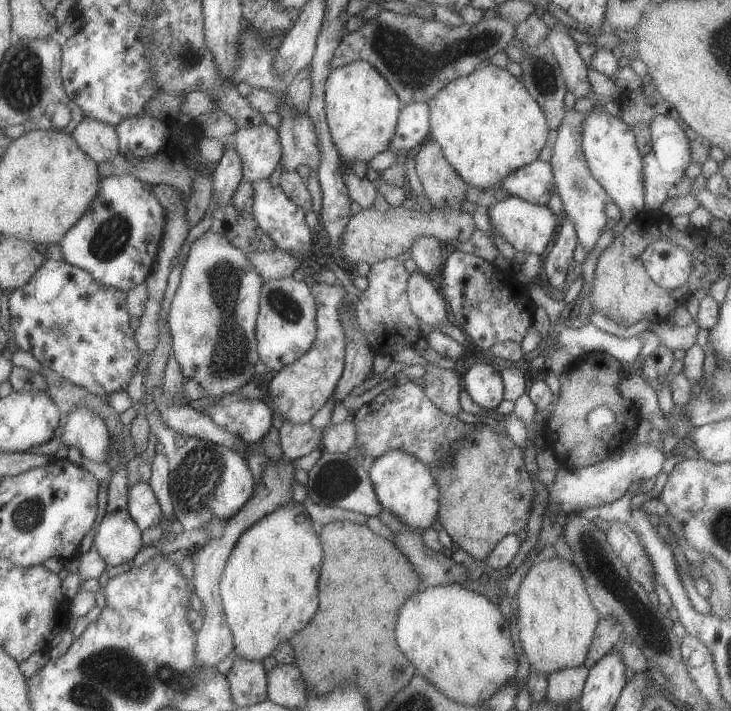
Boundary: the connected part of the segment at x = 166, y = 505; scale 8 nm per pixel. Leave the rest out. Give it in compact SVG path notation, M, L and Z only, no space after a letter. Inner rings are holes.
M157 454L151 464L151 479L149 485L152 487L163 515L169 519L169 527L172 526L174 518L174 503L170 492L170 469L166 455Z

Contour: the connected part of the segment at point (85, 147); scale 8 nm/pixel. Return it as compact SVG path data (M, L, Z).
M84 116L71 134L78 146L94 162L108 162L119 153L119 136L115 126Z

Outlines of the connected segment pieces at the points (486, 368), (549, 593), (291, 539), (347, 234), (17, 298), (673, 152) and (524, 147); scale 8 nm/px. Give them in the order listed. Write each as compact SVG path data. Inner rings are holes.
M477 364L465 370L464 386L478 406L496 409L504 400L504 383L501 374L491 365Z
M554 556L540 562L537 566L532 566L525 574L516 598L519 603L517 624L520 634L518 638L522 644L522 650L526 652L531 670L542 672L549 678L554 671L562 668L584 666L601 616L590 598L587 584L576 564Z
M292 500L240 535L219 584L237 657L263 662L316 614L323 561L318 532L303 503Z
M401 206L391 207L389 211L381 212L372 207L362 209L350 217L348 224L344 227L336 257L346 258L352 264L366 262L373 265L410 251L415 238L419 236L432 235L447 245L467 241L476 229L472 214L464 213L460 209L439 209L432 206L428 212L420 212Z
M45 259L26 284L9 293L8 308L15 342L20 350L33 354L44 369L57 372L92 394L106 398L115 392L126 391L145 354L136 342L135 330L130 326L131 314L126 297L125 290L101 285L88 271L64 259Z
M656 115L651 120L651 130L652 148L646 156L643 156L645 206L648 210L662 206L692 162L691 142L675 118L668 115Z
M494 64L449 82L428 106L431 138L441 146L446 160L468 186L484 191L501 183L511 172L534 162L544 146L551 143L545 112L528 92L522 79Z

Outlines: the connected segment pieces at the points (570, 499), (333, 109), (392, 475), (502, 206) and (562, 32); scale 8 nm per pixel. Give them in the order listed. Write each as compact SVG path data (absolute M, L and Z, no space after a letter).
M647 442L640 443L631 451L622 452L621 457L617 459L604 459L595 465L579 469L563 465L555 474L554 482L546 485L548 490L546 510L552 507L554 512L565 514L567 518L572 514L587 515L596 506L610 504L622 498L630 484L639 481L638 478L647 481L657 476L661 473L664 461L663 452Z
M363 60L331 69L325 82L325 111L331 141L345 163L360 160L368 164L376 154L390 150L400 111L405 106L378 70Z
M389 450L374 461L369 477L373 482L378 500L383 508L390 510L401 523L420 533L435 525L440 508L440 491L432 467L415 456L401 450Z
M510 196L504 200L498 201L490 210L488 210L490 222L495 229L505 238L518 252L532 252L542 254L556 230L556 218L547 205L537 205L528 202L520 197Z
M560 22L554 28L550 29L551 33L546 43L553 50L554 56L558 61L567 91L578 98L592 97L592 84L588 81L586 71L588 63L585 63L577 50L577 42L572 40L568 34L570 27Z

